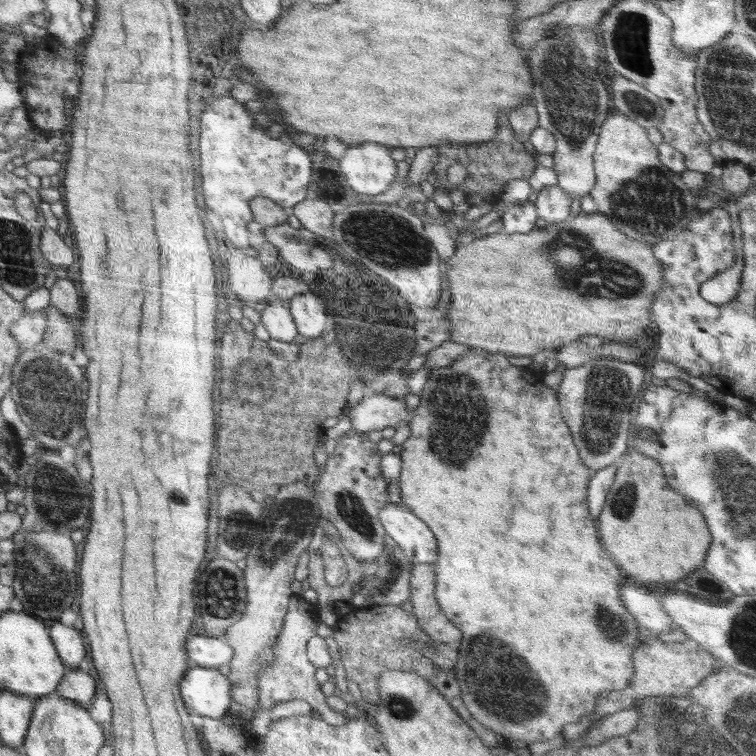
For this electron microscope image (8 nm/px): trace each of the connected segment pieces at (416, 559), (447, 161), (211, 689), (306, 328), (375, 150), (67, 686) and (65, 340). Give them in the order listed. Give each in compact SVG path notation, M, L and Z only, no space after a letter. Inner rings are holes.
M389 502L379 510L379 521L412 564L434 564L437 540L425 522L409 508Z
M498 136L490 139L486 143L473 143L470 145L464 144L452 144L448 143L446 145L438 145L437 151L439 154L438 162L433 167L432 172L437 174L437 176L442 176L446 174L446 170L452 166L452 164L462 164L467 168L469 176L475 180L476 184L476 202L470 200L470 204L478 205L478 202L484 198L480 194L486 194L486 192L501 194L505 186L513 180L524 179L529 180L532 176L532 173L535 171L535 168L538 165L532 151L530 148L521 143L518 139L510 138L508 140L498 140Z
M189 668L178 685L182 700L192 714L208 718L228 715L232 685L218 669Z
M309 290L304 294L293 296L288 301L298 334L307 339L318 338L325 331L328 316L324 300Z
M382 144L352 146L338 165L357 194L380 194L396 180L396 161L390 154L391 148Z
M86 666L67 670L55 690L55 693L62 698L67 698L70 701L76 701L86 706L95 697L96 692L95 681L88 674Z
M48 305L43 308L47 316L47 326L43 334L43 344L56 350L72 350L76 344L78 332L69 321L55 306Z

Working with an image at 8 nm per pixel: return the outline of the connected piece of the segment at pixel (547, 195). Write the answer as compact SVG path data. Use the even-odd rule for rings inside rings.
M557 184L543 188L537 196L536 213L550 223L559 223L570 217L572 196L562 190Z

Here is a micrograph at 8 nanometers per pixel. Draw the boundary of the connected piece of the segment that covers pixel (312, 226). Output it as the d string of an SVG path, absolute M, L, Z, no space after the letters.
M320 196L318 200L304 199L296 204L290 212L300 220L304 229L330 240L336 209L331 209L326 200L322 200Z

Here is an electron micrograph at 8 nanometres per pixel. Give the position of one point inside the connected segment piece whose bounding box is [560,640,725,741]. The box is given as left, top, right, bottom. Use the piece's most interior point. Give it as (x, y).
(660, 669)

